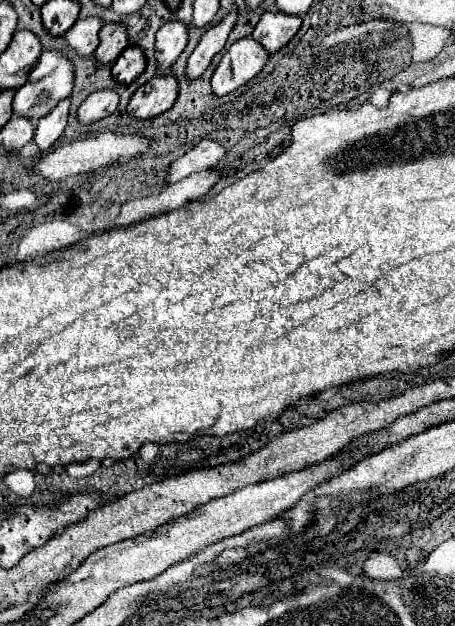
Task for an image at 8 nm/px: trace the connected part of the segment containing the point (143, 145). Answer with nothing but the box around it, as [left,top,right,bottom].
[33,131,149,181]

